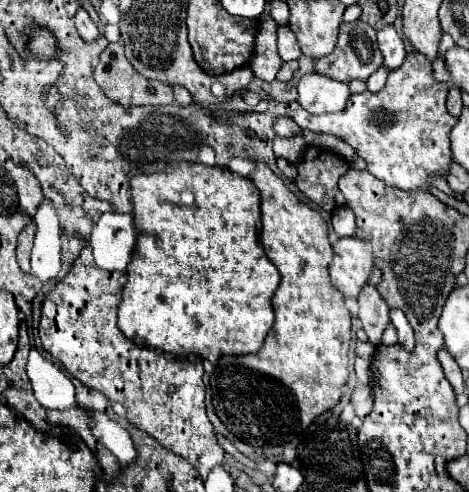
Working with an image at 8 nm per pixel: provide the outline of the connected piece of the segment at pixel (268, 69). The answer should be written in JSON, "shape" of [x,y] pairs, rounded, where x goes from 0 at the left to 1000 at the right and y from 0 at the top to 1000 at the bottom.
{"shape":[[[557,33],[544,98],[539,98],[539,118],[531,118],[527,134],[539,142],[548,159],[565,167],[582,167],[599,130],[603,122],[591,110],[591,49],[582,45],[578,33]]]}

